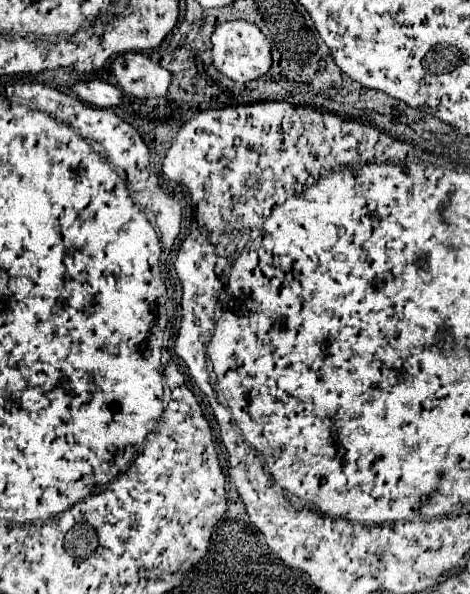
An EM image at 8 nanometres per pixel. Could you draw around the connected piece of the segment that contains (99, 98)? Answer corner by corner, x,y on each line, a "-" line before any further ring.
80,80
74,84
74,94
96,108
112,108
120,102
120,92
104,80

